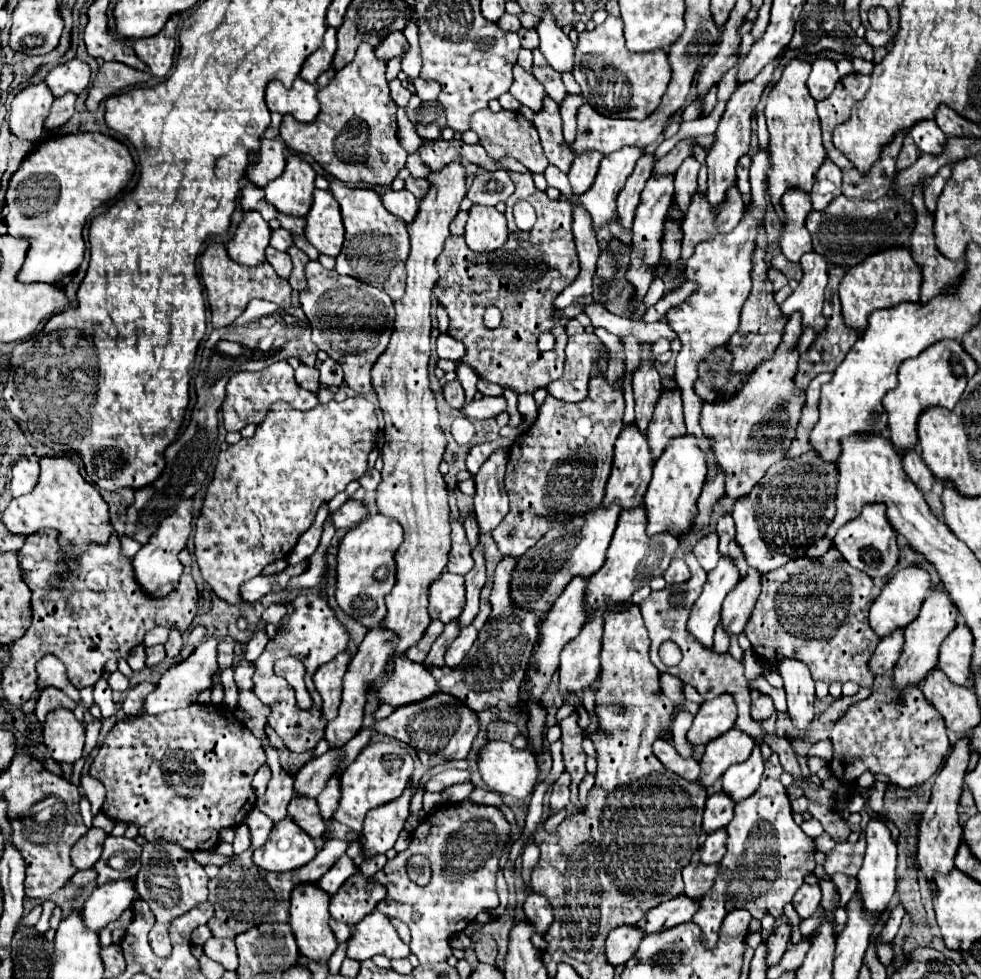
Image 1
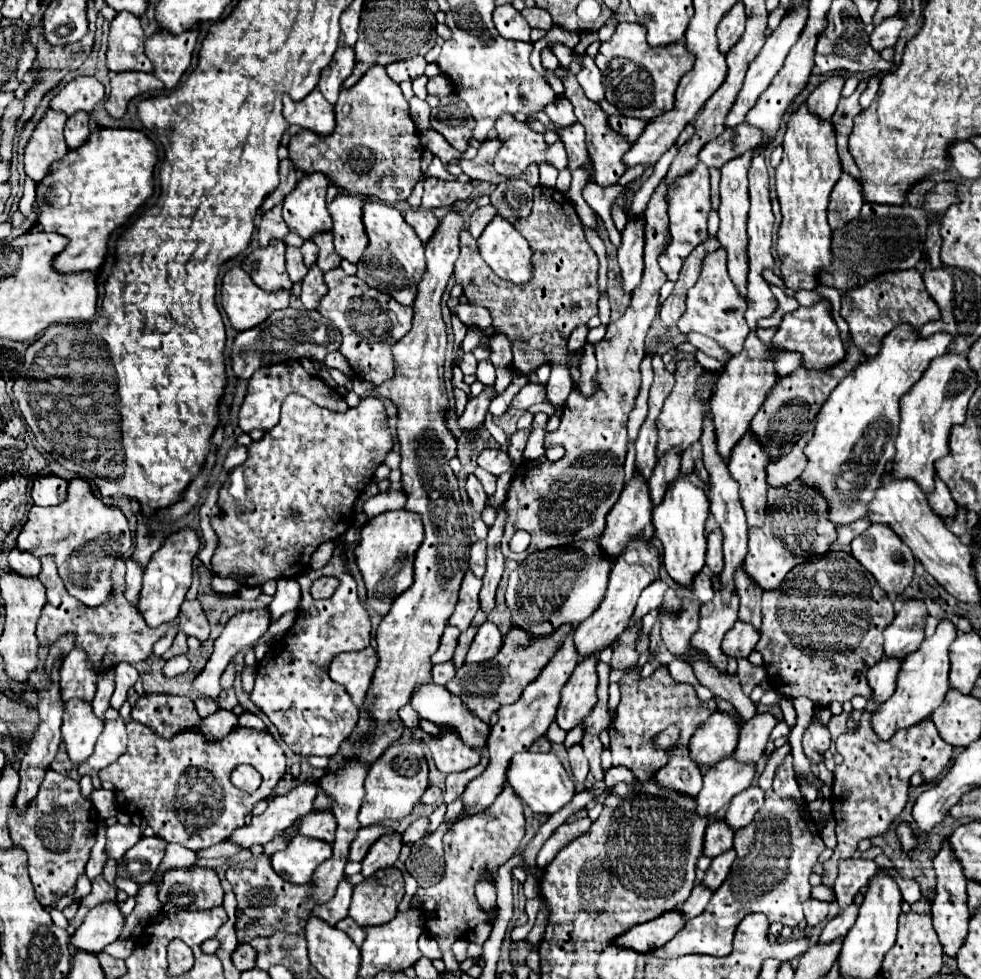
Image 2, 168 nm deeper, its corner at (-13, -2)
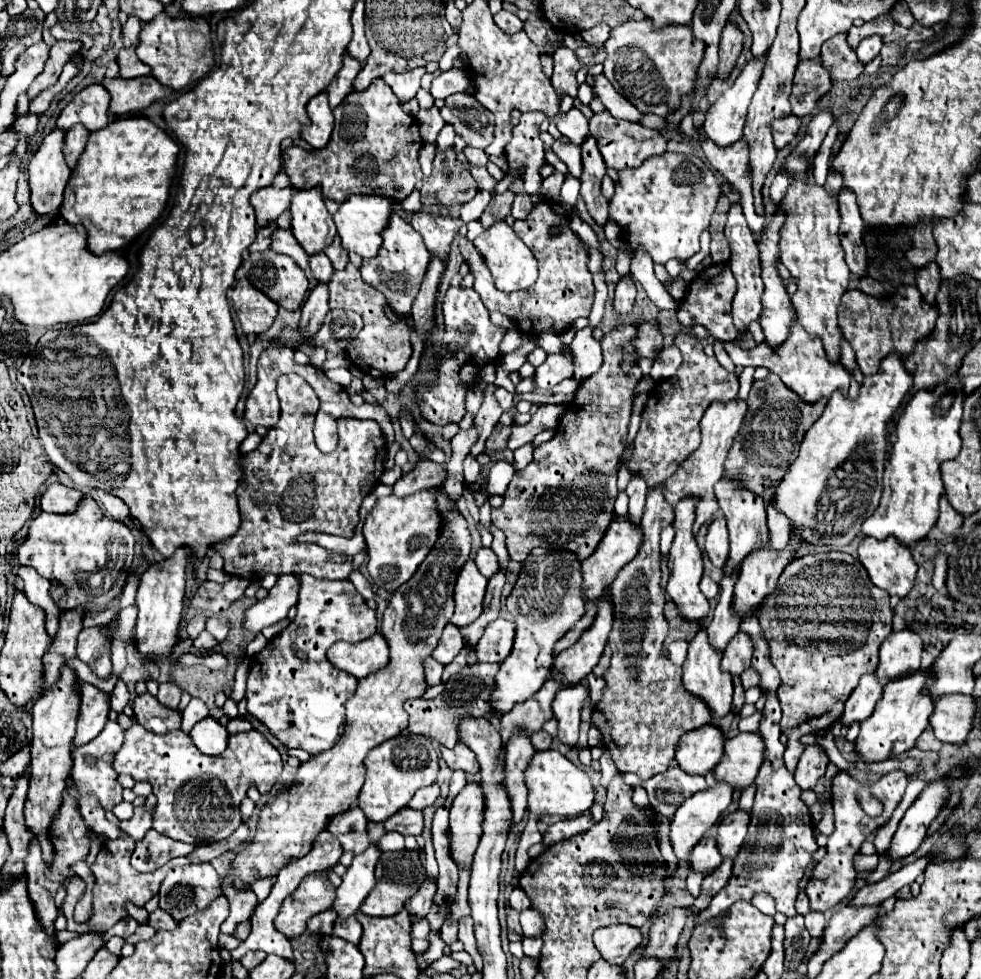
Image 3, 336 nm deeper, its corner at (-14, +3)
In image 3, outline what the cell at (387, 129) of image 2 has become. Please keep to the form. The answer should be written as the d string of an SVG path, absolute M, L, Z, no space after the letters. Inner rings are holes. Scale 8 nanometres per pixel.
M374 79L366 91L352 91L334 109L334 119L334 131L324 149L306 151L292 145L284 151L284 169L296 189L320 185L324 197L342 203L358 193L402 201L418 187L424 177L418 165L418 151L424 141L414 117L402 111L398 97L382 79Z

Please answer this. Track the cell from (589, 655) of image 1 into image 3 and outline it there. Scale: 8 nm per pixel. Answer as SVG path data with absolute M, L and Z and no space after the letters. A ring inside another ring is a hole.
M586 681L562 687L552 703L554 717L558 719L558 737L566 745L576 745L578 741L578 725L582 707L590 695L590 687Z

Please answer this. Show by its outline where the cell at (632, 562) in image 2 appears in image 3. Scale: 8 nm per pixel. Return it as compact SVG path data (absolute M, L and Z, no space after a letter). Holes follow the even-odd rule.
M608 591L598 599L598 613L590 629L554 659L554 669L564 673L564 685L582 681L596 667L614 625L614 603Z

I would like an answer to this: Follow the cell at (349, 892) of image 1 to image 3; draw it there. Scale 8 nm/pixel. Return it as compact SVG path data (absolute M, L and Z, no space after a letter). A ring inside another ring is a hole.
M386 851L376 865L376 885L364 899L360 913L370 917L388 917L402 911L404 903L418 891L426 875L426 869L418 857L418 851Z

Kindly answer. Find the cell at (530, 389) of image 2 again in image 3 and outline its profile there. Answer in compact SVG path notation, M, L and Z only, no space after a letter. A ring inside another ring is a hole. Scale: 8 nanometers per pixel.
M570 349L558 353L558 355L548 355L546 361L540 367L536 367L536 373L532 375L534 389L550 391L562 379L572 377L572 373L574 373L574 367L572 367L572 351Z

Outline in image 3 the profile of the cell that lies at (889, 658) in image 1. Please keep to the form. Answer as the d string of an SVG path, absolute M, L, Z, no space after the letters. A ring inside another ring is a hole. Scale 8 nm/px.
M874 673L862 675L858 687L852 691L852 695L846 701L842 723L850 725L854 721L864 721L872 715L876 703L882 699L882 683Z

